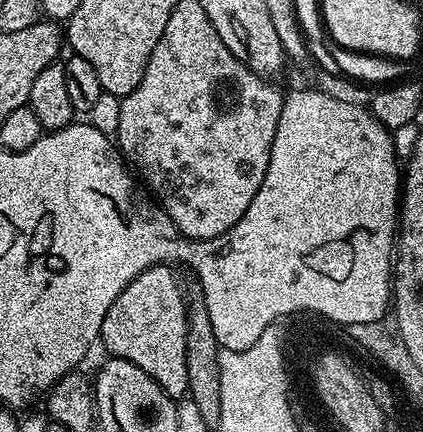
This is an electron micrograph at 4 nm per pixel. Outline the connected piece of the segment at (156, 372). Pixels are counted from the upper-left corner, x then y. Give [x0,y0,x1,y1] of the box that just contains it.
[99,265,189,401]

